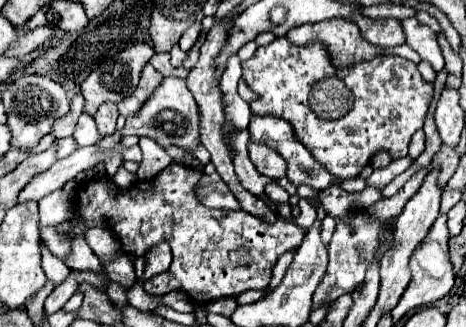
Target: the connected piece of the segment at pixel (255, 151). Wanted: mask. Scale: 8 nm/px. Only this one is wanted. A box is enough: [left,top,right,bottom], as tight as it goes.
[249,140,285,178]

